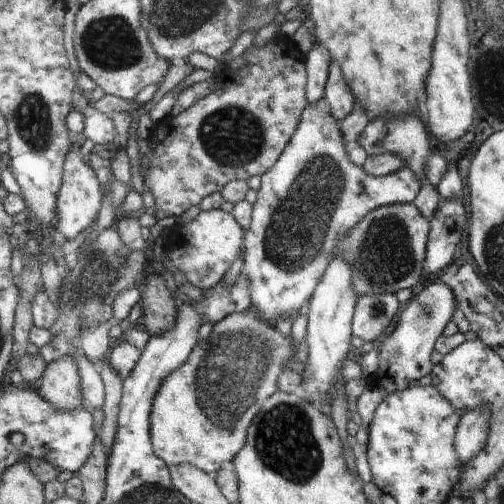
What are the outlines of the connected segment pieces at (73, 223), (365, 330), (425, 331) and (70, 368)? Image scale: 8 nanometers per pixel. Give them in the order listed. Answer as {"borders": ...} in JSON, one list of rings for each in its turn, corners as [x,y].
{"borders":[[[[70,148],[63,164],[61,189],[57,194],[57,220],[54,228],[60,232],[63,240],[72,240],[86,230],[100,212],[102,193],[100,183],[92,167],[82,159],[80,148]]],[[[380,293],[357,298],[351,331],[365,342],[374,342],[400,308],[396,295]]],[[[433,283],[407,301],[408,306],[398,317],[396,328],[388,336],[378,353],[378,368],[372,376],[365,376],[364,380],[370,388],[378,388],[384,397],[396,391],[410,388],[416,380],[427,381],[432,371],[430,354],[434,352],[435,344],[457,307],[453,290],[444,283]]],[[[72,355],[49,362],[35,389],[55,409],[71,411],[83,406],[81,380]]]]}

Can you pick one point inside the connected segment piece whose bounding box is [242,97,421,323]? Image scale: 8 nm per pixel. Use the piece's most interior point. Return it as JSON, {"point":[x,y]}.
{"point":[314,193]}

